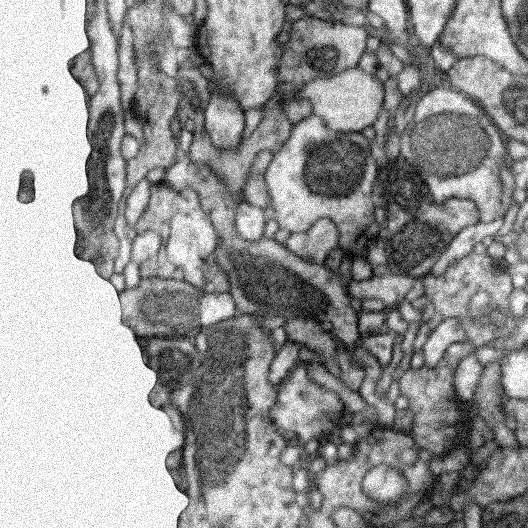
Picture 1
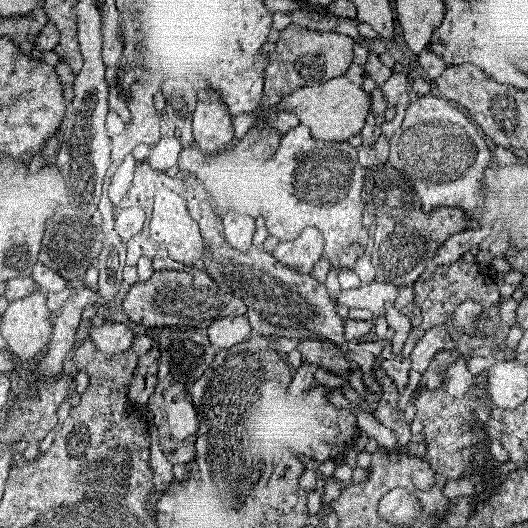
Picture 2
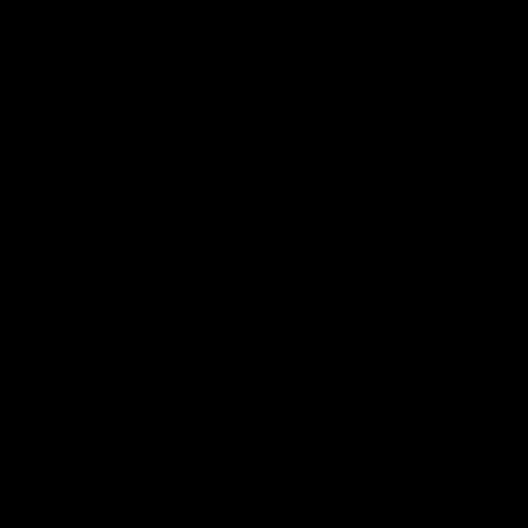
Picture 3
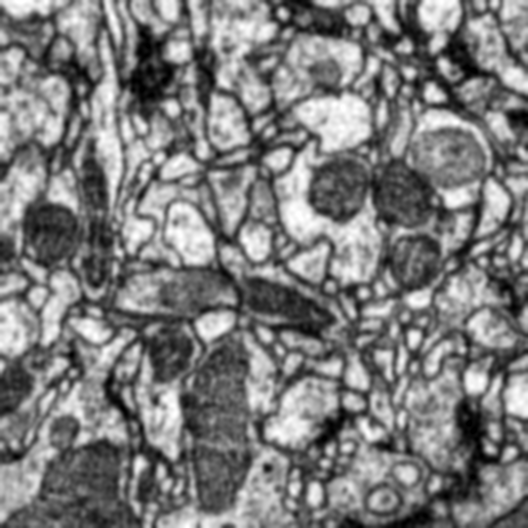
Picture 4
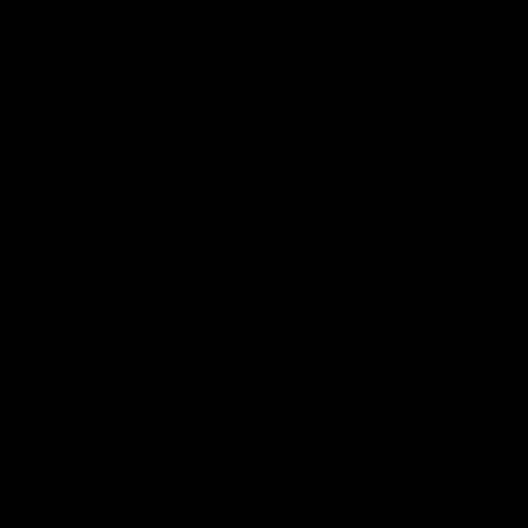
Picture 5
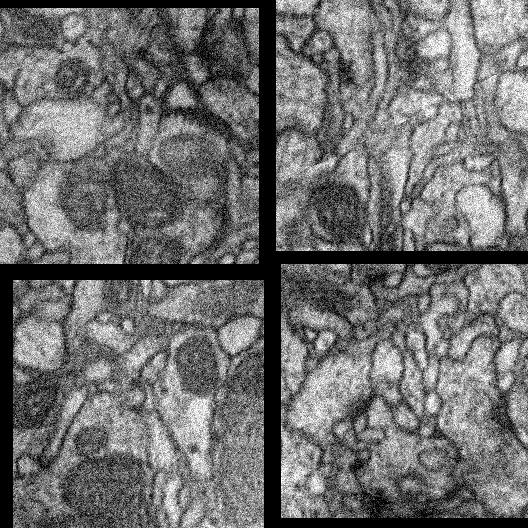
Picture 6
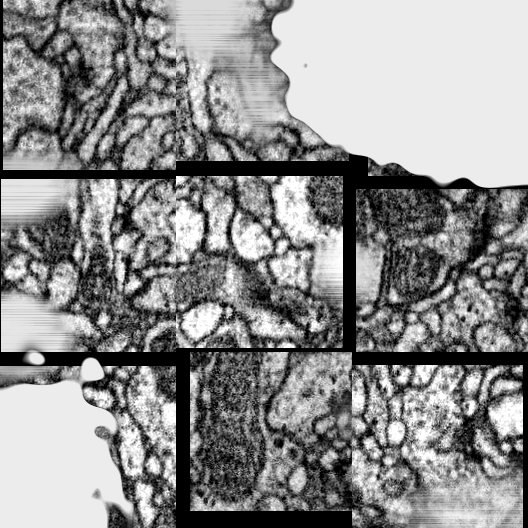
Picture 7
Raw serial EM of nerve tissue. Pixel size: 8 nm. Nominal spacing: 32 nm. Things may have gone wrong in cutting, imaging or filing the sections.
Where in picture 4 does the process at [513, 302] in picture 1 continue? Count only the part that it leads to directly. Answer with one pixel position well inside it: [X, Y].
[525, 316]

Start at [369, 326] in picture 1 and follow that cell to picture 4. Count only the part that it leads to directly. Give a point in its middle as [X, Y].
[362, 341]

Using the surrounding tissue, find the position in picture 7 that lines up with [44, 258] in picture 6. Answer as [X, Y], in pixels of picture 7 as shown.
[289, 252]

